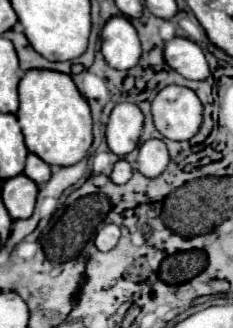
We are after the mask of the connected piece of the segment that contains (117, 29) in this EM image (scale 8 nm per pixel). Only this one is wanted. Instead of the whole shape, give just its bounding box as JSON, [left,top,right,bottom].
[102,16,140,70]

